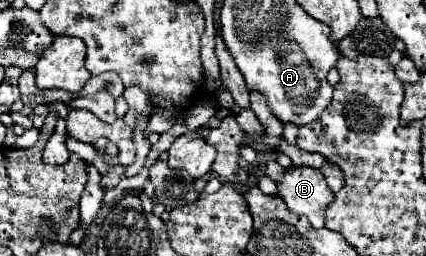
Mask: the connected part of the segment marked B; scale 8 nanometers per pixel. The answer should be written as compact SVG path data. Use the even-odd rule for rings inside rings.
M289 167L285 169L285 175L281 181L277 181L277 195L287 203L289 211L297 215L305 215L315 229L323 227L323 207L331 203L331 189L325 183L325 177L319 169L313 167Z

